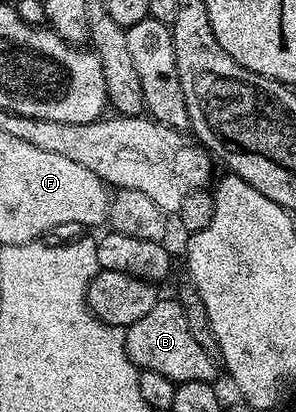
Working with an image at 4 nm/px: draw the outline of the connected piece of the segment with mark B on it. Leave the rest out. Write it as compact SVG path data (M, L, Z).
M175 297L160 298L145 317L126 328L125 334L127 356L140 371L161 373L161 377L169 377L176 385L189 381L211 383L214 380L217 363L197 345L196 338L189 331L182 306Z

